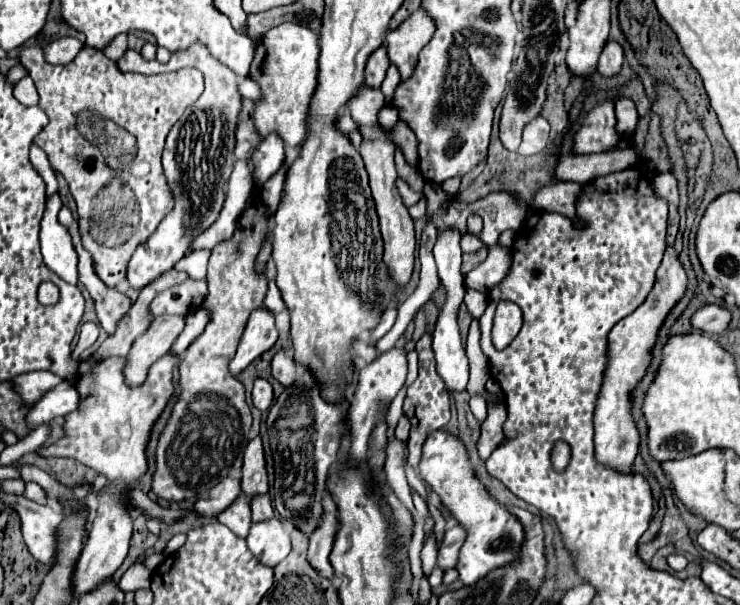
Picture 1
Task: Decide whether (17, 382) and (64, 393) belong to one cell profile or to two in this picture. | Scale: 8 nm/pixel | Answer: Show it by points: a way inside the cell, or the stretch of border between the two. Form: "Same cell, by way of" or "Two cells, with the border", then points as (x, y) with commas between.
Two cells, with the border (29, 408), (32, 408), (33, 404), (36, 404), (45, 394), (49, 394), (63, 380)

